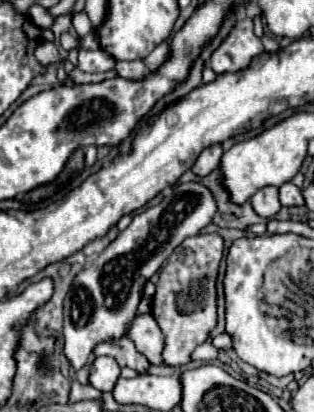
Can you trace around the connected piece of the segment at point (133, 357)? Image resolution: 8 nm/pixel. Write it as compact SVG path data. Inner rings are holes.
M123 336L120 341L118 341L118 357L114 357L121 368L128 367L138 371L140 375L144 375L148 371L148 359L136 351L134 343L126 337Z

